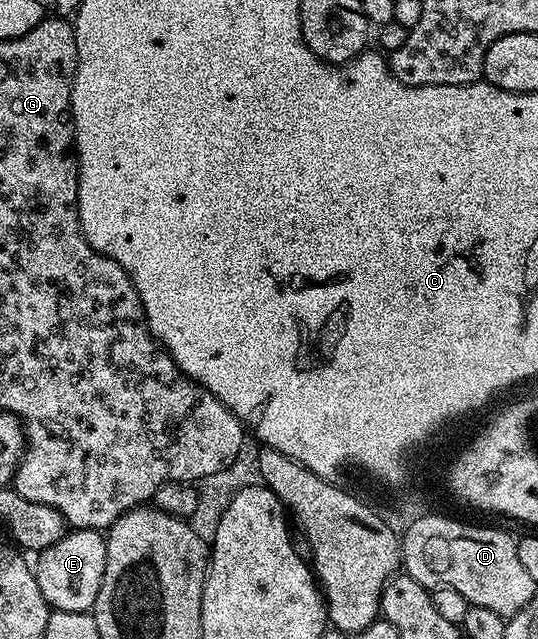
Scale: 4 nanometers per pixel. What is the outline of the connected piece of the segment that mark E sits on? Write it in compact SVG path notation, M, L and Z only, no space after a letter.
M70 529L56 545L44 549L37 556L38 563L33 564L34 576L40 585L40 593L44 593L44 601L56 611L68 613L89 612L96 601L96 593L100 593L100 585L104 577L104 565L106 564L106 540L101 531L83 531Z

